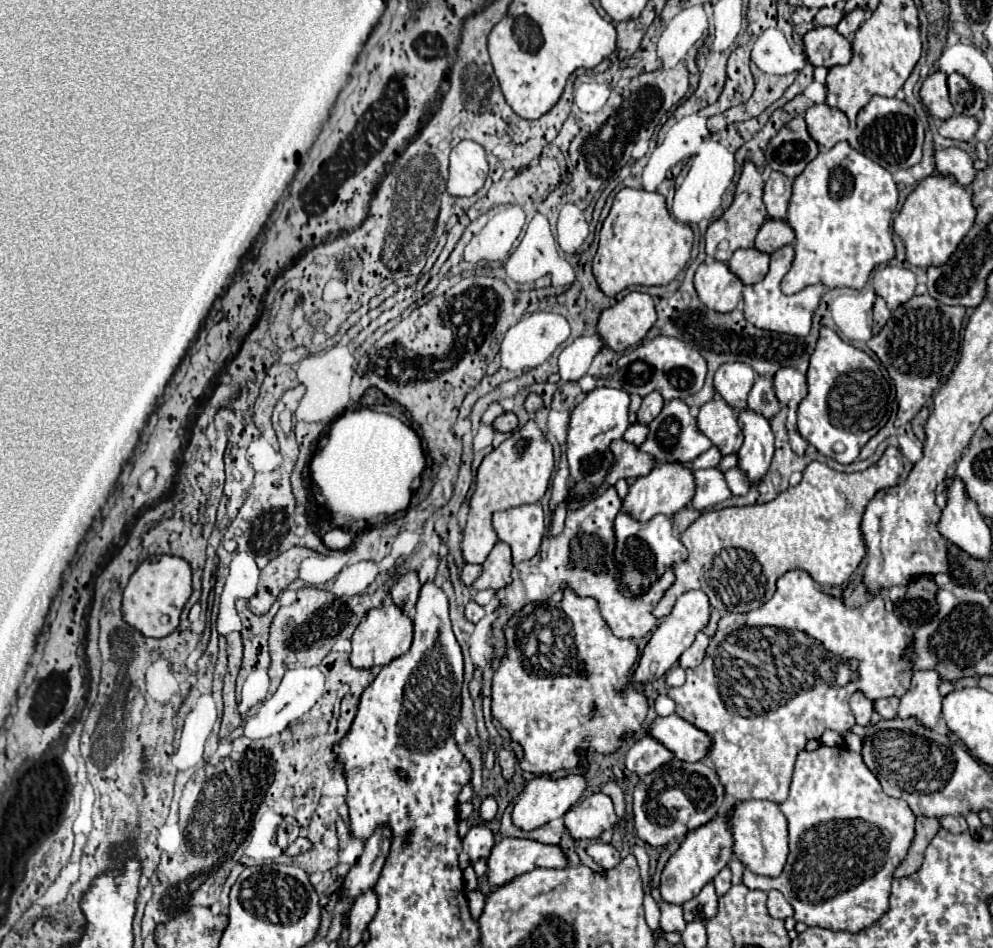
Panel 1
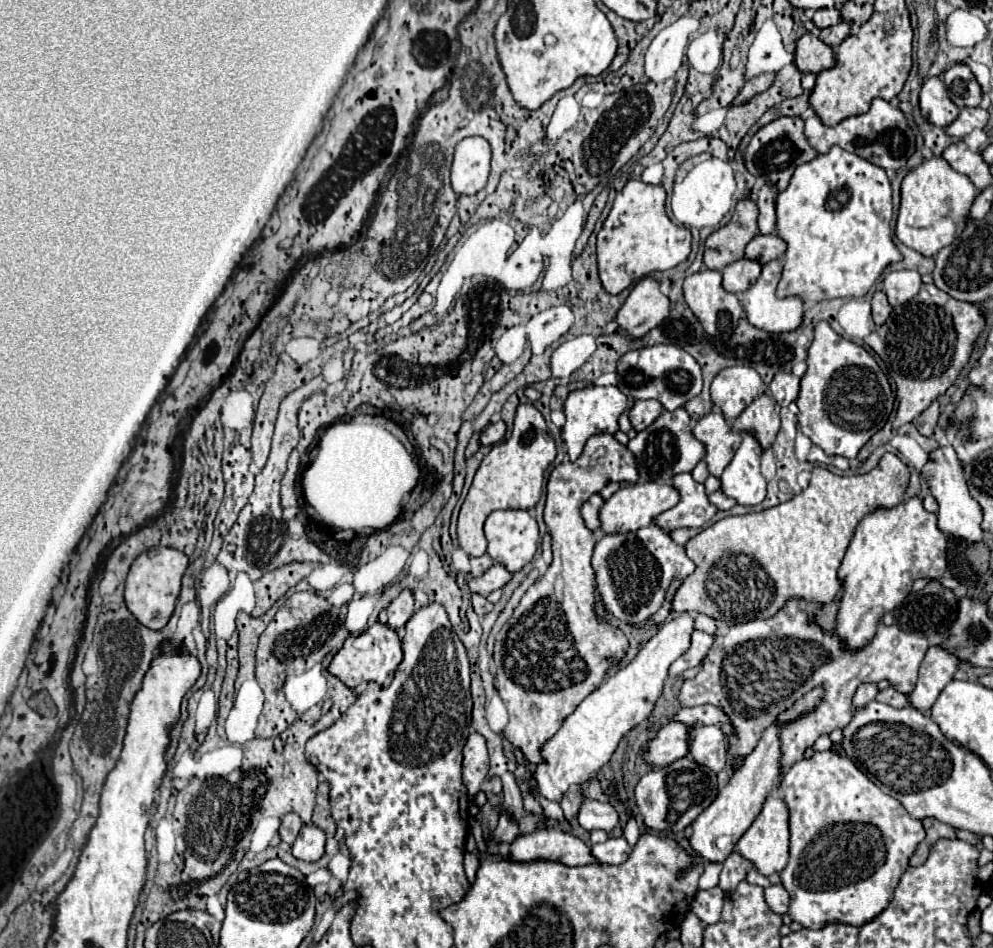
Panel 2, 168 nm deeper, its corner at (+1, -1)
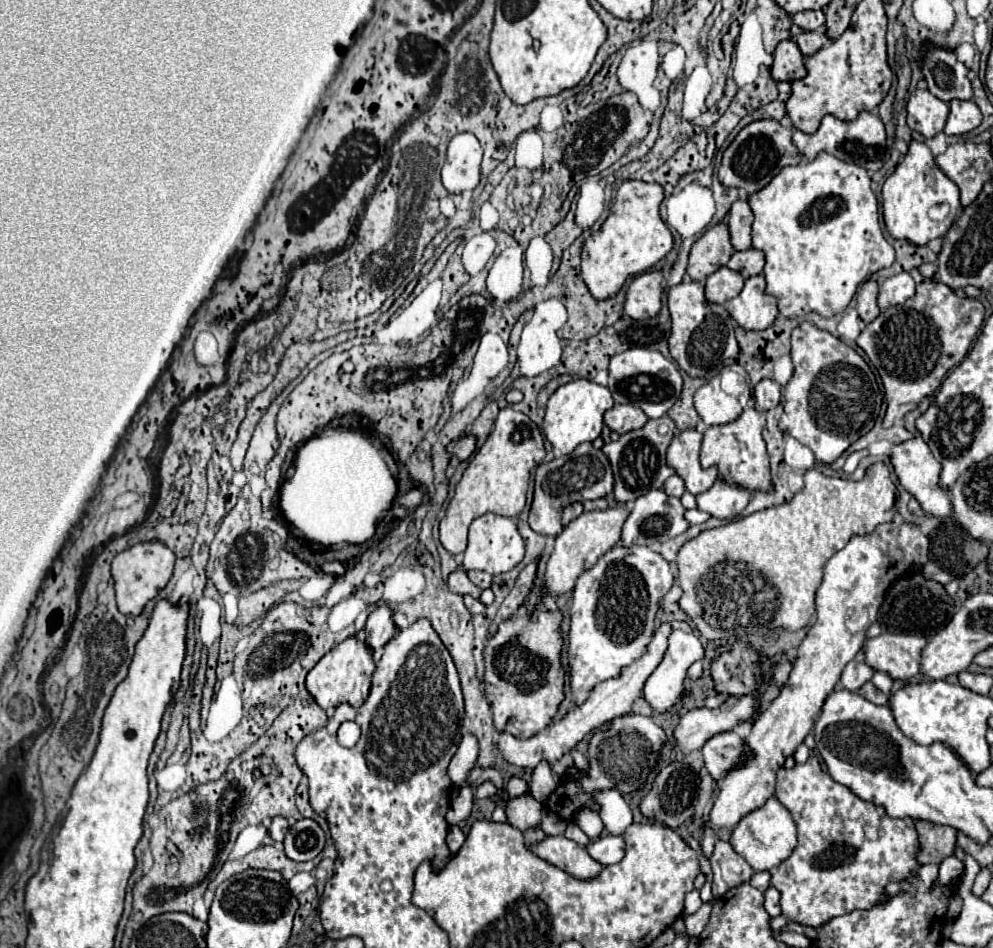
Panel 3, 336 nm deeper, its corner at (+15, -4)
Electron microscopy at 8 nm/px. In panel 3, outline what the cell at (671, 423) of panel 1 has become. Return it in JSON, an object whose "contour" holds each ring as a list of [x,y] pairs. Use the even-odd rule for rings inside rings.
{"contour":[[[661,416],[657,420],[649,420],[639,430],[631,430],[631,432],[623,434],[617,442],[609,442],[603,446],[603,452],[613,466],[613,476],[615,476],[613,498],[615,498],[615,502],[631,506],[641,494],[645,494],[645,490],[661,488],[665,484],[665,480],[675,474],[665,462],[665,452],[673,438],[673,432],[675,432],[675,422],[669,416]]]}

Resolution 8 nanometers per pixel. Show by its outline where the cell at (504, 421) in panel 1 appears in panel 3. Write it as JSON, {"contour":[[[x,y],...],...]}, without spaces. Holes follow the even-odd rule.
{"contour":[[[461,436],[457,442],[453,440],[449,446],[447,446],[447,450],[449,450],[449,454],[451,456],[455,456],[457,460],[467,460],[471,454],[473,454],[473,450],[475,450],[475,436]]]}

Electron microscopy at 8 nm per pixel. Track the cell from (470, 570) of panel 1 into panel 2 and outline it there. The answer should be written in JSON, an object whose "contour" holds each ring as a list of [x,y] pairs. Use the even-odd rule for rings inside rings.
{"contour":[[[487,553],[483,557],[471,557],[471,575],[481,577],[491,565],[493,565],[493,559]]]}

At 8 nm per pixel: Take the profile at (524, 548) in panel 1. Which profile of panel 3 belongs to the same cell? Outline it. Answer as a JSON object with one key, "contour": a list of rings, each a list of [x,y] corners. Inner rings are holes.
{"contour":[[[485,514],[473,520],[473,524],[469,526],[469,544],[465,550],[465,558],[461,568],[467,570],[485,570],[493,576],[509,572],[511,568],[515,568],[525,554],[525,544],[523,538],[517,532],[517,524],[513,518],[503,518],[497,514]]]}

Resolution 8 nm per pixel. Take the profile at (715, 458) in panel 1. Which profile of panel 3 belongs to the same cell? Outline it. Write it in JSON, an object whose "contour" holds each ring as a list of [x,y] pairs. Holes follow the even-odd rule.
{"contour":[[[673,474],[673,476],[663,484],[663,490],[665,490],[665,494],[669,494],[669,496],[681,498],[681,494],[685,492],[685,486],[683,486],[683,480],[681,480],[677,474]]]}

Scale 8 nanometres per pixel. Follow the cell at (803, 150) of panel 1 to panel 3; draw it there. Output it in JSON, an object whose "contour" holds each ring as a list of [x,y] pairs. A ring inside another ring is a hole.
{"contour":[[[777,120],[751,122],[735,136],[735,140],[723,152],[723,160],[719,166],[719,182],[723,186],[743,188],[747,190],[747,194],[759,192],[773,180],[773,176],[779,174],[781,168],[801,162],[801,154],[793,146],[791,136],[793,136],[793,128],[781,126]]]}

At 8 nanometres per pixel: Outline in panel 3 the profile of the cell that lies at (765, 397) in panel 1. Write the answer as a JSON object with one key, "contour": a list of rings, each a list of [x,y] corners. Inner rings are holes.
{"contour":[[[745,408],[743,414],[725,426],[711,426],[703,434],[701,444],[701,466],[715,466],[719,470],[719,478],[733,486],[741,486],[745,490],[773,490],[771,474],[769,474],[769,454],[765,448],[765,440],[761,436],[765,426],[765,414],[757,408]]]}

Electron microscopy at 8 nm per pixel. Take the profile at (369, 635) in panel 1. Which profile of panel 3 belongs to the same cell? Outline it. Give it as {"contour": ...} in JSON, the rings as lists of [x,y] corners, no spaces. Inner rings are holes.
{"contour":[[[353,636],[353,638],[347,638],[345,642],[337,644],[329,654],[325,654],[325,658],[321,658],[317,662],[317,666],[307,674],[305,686],[309,690],[309,696],[323,710],[329,710],[333,706],[339,706],[343,702],[347,702],[349,706],[357,708],[357,706],[361,706],[365,702],[365,698],[369,694],[373,670],[375,670],[373,652],[363,642],[359,642]]]}

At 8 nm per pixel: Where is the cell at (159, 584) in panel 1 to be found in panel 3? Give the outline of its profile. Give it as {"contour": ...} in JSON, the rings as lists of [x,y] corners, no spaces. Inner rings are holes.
{"contour":[[[157,540],[135,544],[135,546],[127,548],[125,552],[117,554],[117,558],[111,564],[111,574],[115,580],[115,594],[117,594],[119,610],[123,614],[131,614],[131,616],[141,614],[143,606],[151,598],[155,598],[157,592],[161,588],[165,588],[165,584],[169,582],[171,572],[173,572],[173,564],[175,564],[173,550],[169,550],[163,542],[157,542]]]}

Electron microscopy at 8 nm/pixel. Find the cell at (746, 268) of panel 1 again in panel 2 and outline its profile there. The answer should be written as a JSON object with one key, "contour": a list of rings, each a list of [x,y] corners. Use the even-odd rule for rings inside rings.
{"contour":[[[737,259],[723,269],[723,287],[731,293],[749,289],[761,275],[761,265],[751,259]]]}

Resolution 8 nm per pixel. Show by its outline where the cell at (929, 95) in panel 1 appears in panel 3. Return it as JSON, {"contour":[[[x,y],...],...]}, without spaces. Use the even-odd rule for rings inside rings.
{"contour":[[[917,88],[911,92],[907,102],[907,124],[911,130],[917,130],[927,140],[943,132],[949,116],[949,104],[941,102],[929,90]]]}

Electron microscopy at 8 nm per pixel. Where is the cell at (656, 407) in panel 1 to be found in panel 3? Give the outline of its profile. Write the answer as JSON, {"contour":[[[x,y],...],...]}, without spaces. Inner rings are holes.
{"contour":[[[615,404],[609,408],[603,416],[603,422],[617,434],[625,434],[637,428],[643,428],[647,422],[647,416],[641,408],[629,406],[629,404]]]}

